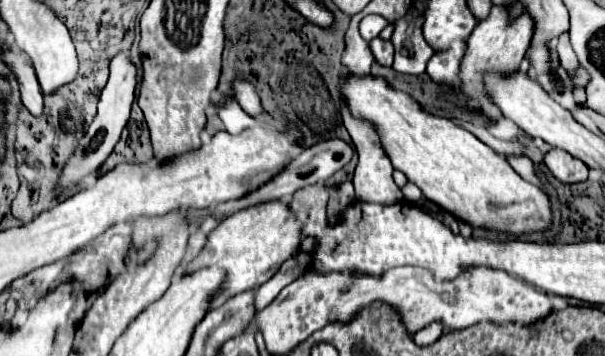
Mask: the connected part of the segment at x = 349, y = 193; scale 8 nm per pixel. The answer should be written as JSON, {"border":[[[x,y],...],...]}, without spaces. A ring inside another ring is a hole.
{"border":[[[346,180],[338,185],[330,185],[327,217],[330,224],[335,224],[341,217],[346,205],[354,205],[356,195],[352,181]]]}

